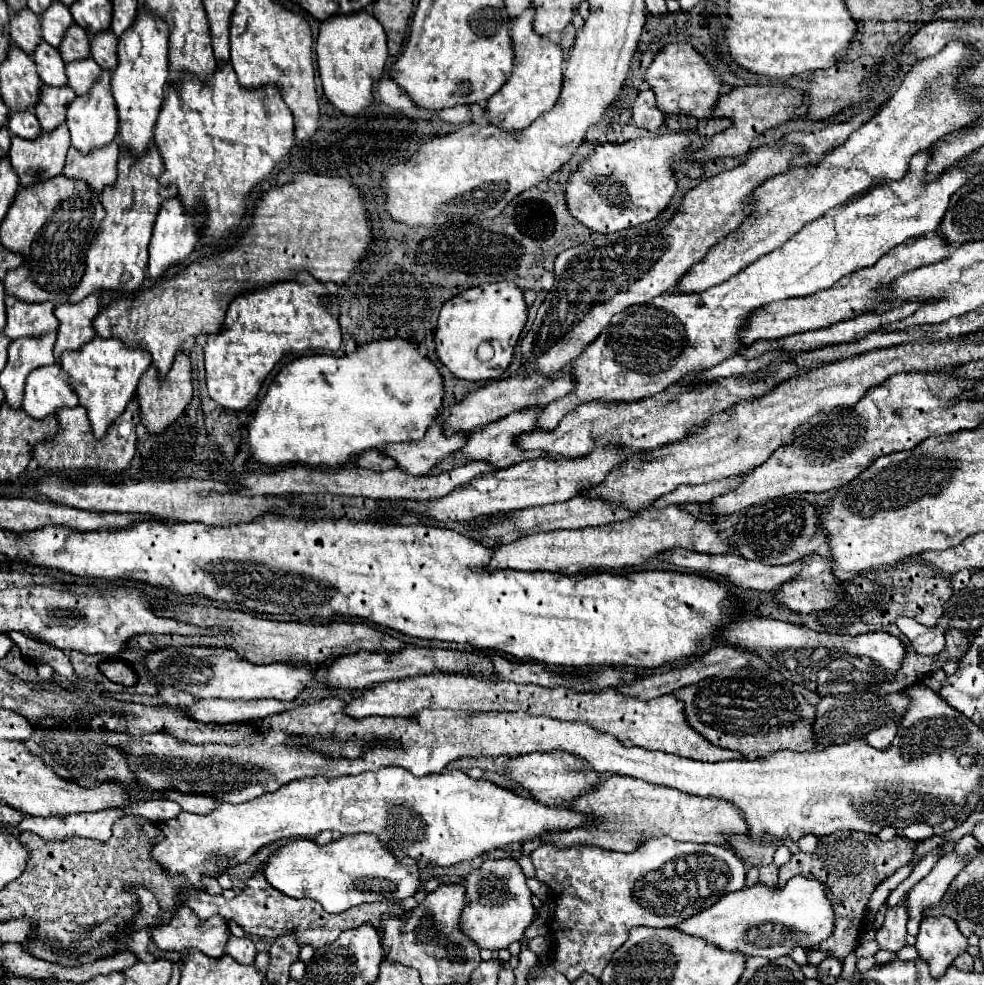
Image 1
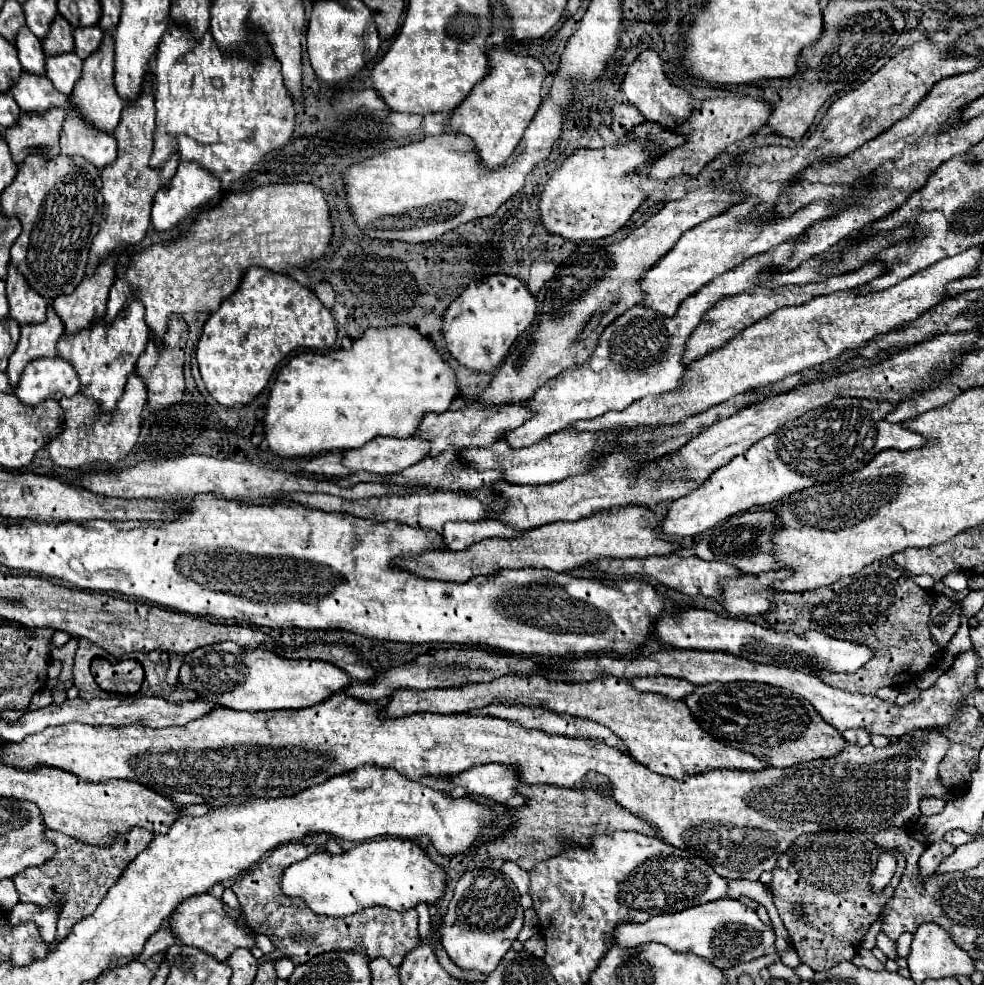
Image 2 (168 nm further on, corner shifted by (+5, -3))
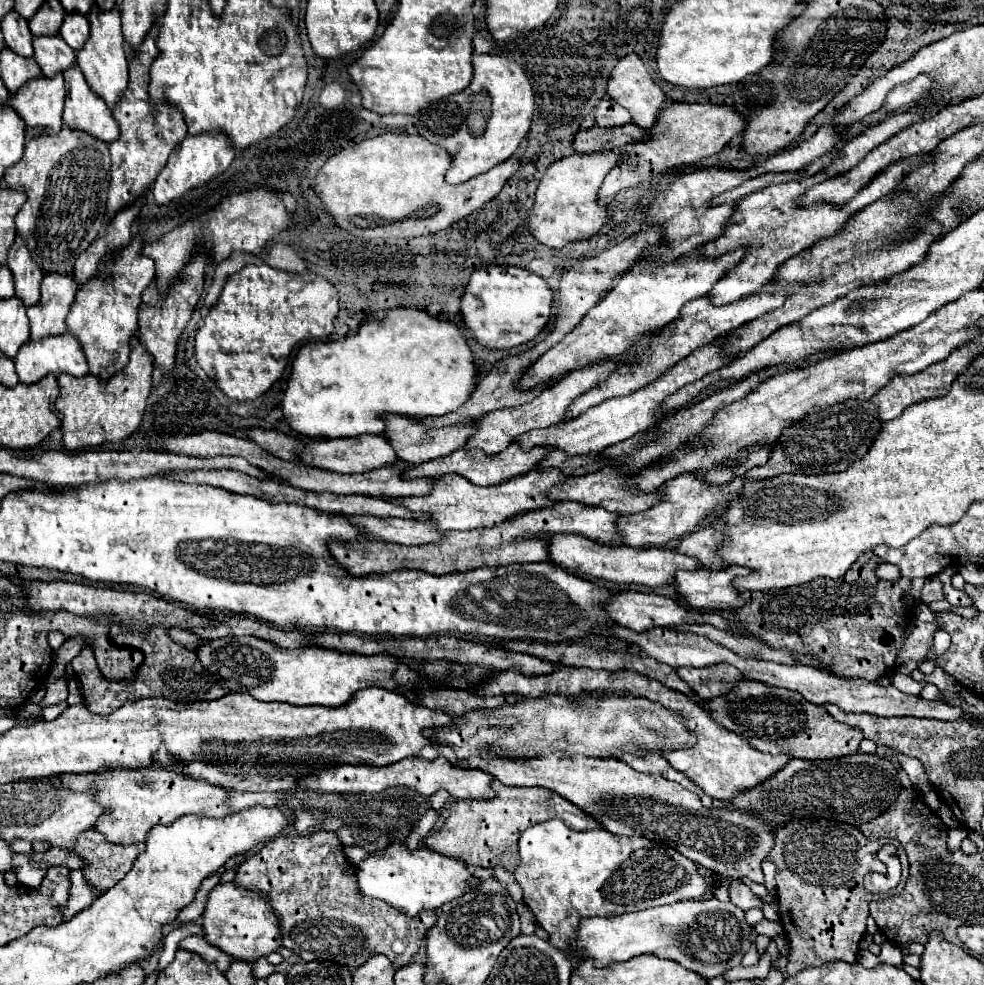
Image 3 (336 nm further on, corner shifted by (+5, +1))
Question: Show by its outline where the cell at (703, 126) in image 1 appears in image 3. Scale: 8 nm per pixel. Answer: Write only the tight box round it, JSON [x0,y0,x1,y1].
[573,124,647,154]

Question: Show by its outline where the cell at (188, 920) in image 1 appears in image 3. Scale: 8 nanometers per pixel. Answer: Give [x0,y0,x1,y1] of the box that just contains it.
[201,882,283,960]

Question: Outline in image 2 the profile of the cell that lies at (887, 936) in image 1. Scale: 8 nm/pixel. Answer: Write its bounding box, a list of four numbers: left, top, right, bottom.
[917,840,955,882]

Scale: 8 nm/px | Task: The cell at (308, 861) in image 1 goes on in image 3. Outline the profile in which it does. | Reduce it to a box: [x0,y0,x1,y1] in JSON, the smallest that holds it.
[357,842,479,916]

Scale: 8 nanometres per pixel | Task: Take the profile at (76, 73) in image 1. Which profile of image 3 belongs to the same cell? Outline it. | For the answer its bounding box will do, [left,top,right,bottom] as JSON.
[33,36,75,76]

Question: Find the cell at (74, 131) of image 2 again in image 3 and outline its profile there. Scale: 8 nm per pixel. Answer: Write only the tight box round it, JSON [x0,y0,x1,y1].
[63,64,119,144]

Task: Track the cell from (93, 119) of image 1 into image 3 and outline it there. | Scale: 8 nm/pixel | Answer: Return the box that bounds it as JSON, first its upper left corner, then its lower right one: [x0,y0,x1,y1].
[77,4,127,108]

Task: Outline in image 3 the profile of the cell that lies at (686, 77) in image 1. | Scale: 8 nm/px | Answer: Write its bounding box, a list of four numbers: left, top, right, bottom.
[607,54,673,130]

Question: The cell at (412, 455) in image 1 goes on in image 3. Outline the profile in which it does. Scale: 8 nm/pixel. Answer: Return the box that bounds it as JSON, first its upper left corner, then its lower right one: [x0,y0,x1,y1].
[297,434,397,474]

